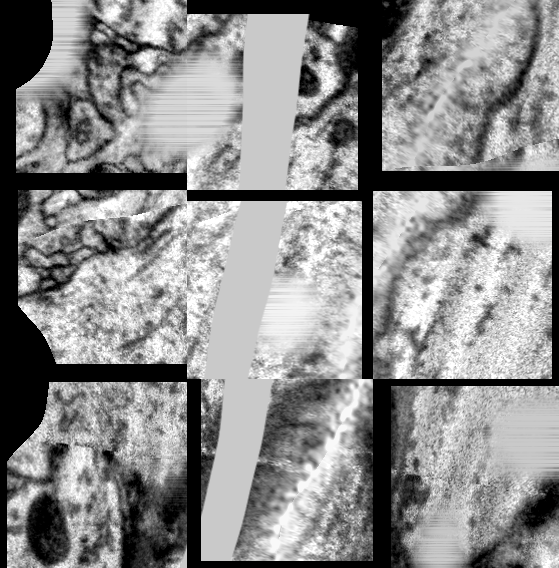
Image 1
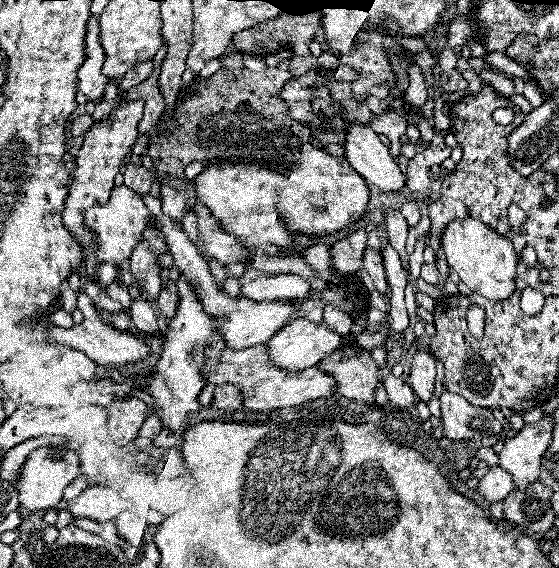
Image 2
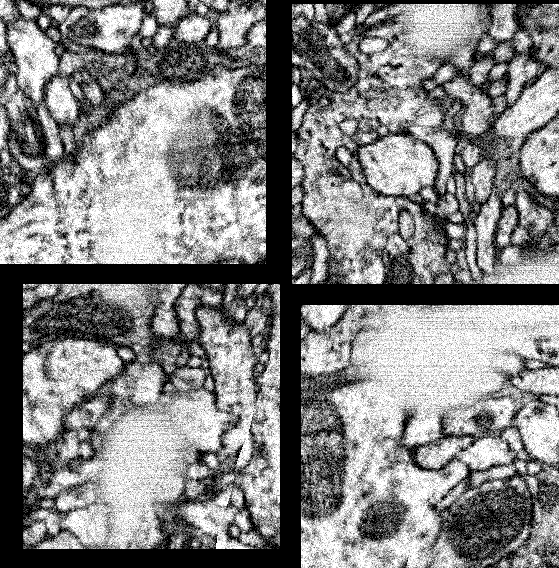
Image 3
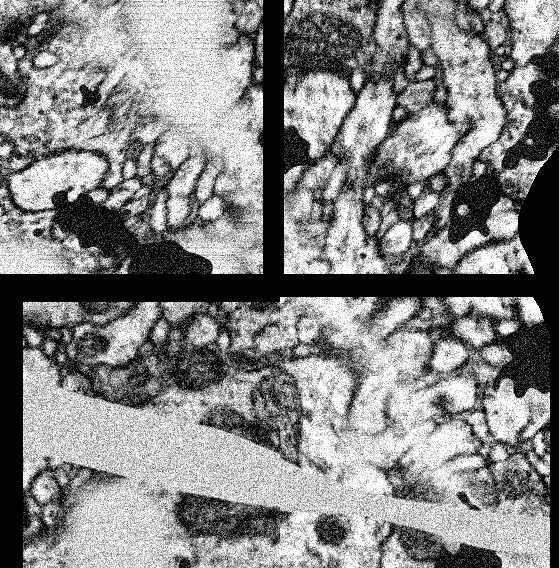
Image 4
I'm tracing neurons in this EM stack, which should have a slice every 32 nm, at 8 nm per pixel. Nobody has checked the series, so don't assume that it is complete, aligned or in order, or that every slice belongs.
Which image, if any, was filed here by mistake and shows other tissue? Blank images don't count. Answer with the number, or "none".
1

